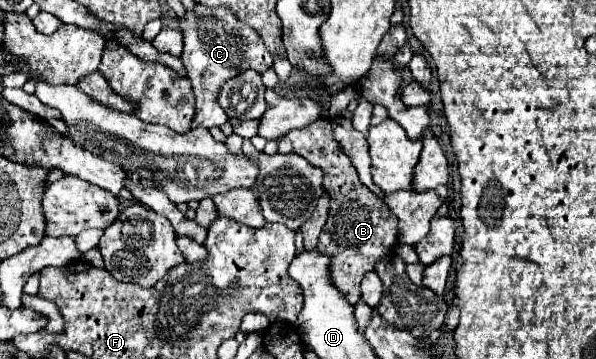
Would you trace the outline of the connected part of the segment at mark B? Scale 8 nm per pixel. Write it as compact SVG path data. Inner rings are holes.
M317 119L305 129L291 131L287 137L291 139L297 155L305 157L315 167L323 167L325 171L323 189L331 193L331 213L321 231L317 249L331 255L331 279L347 301L355 305L359 301L359 285L363 275L373 271L373 265L381 257L393 253L397 243L397 217L389 211L389 207L385 207L383 199L379 199L359 181L351 159L337 147L337 141L333 139L329 119Z

